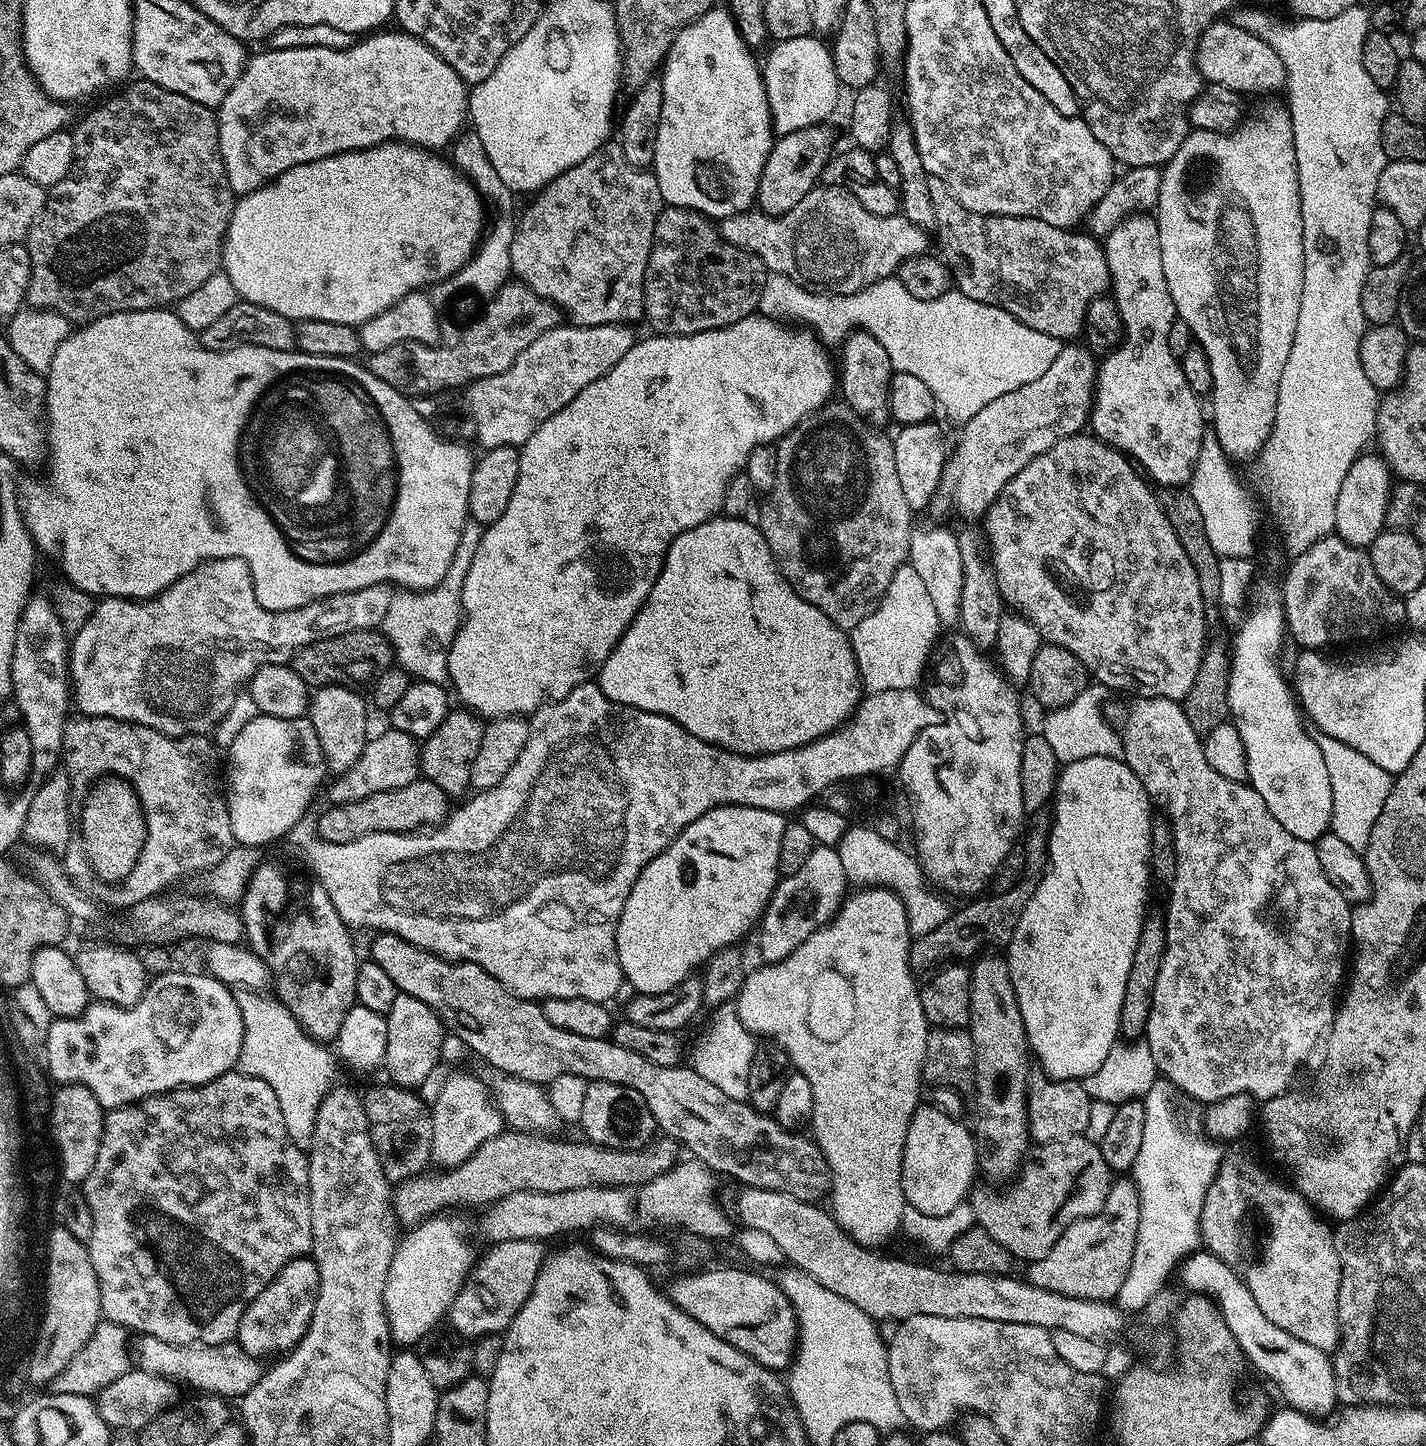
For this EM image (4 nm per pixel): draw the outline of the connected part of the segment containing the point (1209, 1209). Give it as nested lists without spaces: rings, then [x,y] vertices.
[[[1225,1155],[1224,1160],[1218,1166],[1214,1182],[1210,1182],[1210,1190],[1206,1190],[1206,1202],[1202,1202],[1202,1218],[1200,1219],[1200,1238],[1203,1247],[1209,1252],[1213,1252],[1219,1260],[1231,1261],[1232,1255],[1240,1248],[1240,1223],[1244,1220],[1244,1215],[1248,1212],[1248,1207],[1257,1208],[1262,1215],[1268,1219],[1268,1241],[1264,1244],[1264,1257],[1249,1270],[1248,1276],[1246,1272],[1246,1283],[1250,1294],[1254,1294],[1254,1302],[1258,1302],[1258,1307],[1262,1310],[1262,1314],[1266,1314],[1266,1318],[1270,1318],[1270,1322],[1274,1322],[1274,1326],[1279,1326],[1281,1330],[1286,1330],[1286,1334],[1294,1334],[1294,1338],[1299,1341],[1307,1342],[1311,1346],[1316,1346],[1318,1350],[1329,1354],[1335,1353],[1340,1347],[1340,1319],[1338,1318],[1338,1286],[1340,1285],[1340,1259],[1336,1253],[1336,1242],[1334,1232],[1331,1227],[1327,1228],[1323,1224],[1325,1221],[1314,1211],[1311,1204],[1296,1191],[1295,1187],[1283,1184],[1280,1180],[1272,1180],[1272,1176],[1264,1168],[1259,1168],[1254,1161],[1248,1156],[1232,1156]]]

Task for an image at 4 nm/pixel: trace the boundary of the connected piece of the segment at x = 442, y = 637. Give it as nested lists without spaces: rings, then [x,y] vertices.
[[[475,522],[465,524],[462,538],[458,542],[458,550],[442,582],[438,582],[438,586],[433,588],[397,591],[390,602],[390,610],[386,610],[382,631],[384,637],[392,644],[395,663],[416,680],[425,680],[431,684],[449,683],[448,648],[454,642],[456,631],[460,628],[460,595],[466,570],[470,570],[470,562],[478,550],[481,531],[481,525]]]

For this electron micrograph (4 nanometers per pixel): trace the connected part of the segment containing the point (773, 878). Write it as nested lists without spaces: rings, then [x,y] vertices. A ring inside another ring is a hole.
[[[725,804],[723,808],[715,808],[702,818],[690,822],[690,826],[683,828],[677,836],[670,842],[670,846],[662,854],[655,856],[650,863],[644,867],[642,874],[634,882],[630,890],[630,898],[626,898],[626,906],[620,915],[620,921],[616,927],[616,949],[618,950],[618,962],[624,972],[624,979],[627,987],[632,987],[633,993],[642,994],[662,994],[674,986],[678,986],[690,975],[693,975],[701,966],[707,964],[715,952],[722,948],[739,945],[740,939],[748,931],[755,929],[759,925],[764,912],[768,908],[768,903],[772,897],[772,892],[778,883],[778,849],[782,843],[782,830],[786,820],[779,812],[762,810],[761,808],[747,808],[741,804]]]

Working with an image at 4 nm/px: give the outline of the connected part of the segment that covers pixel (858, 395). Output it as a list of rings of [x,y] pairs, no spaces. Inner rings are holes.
[[[853,330],[842,341],[844,349],[838,356],[838,392],[842,395],[843,403],[847,404],[868,424],[884,426],[889,423],[890,413],[890,382],[892,381],[893,367],[890,362],[890,354],[878,338],[874,338],[869,332]]]

